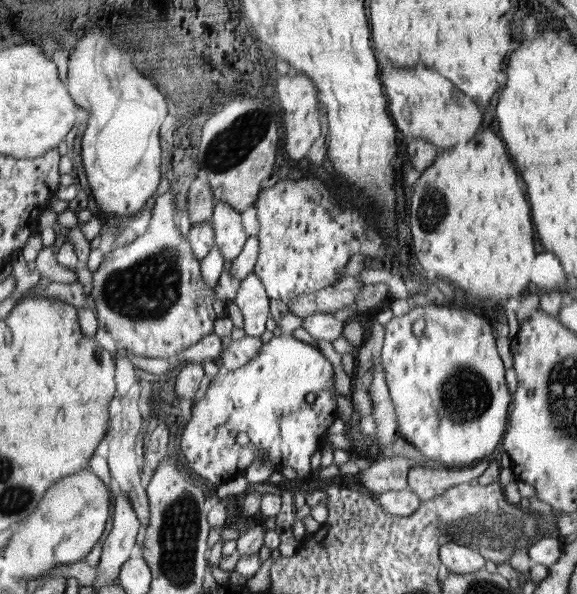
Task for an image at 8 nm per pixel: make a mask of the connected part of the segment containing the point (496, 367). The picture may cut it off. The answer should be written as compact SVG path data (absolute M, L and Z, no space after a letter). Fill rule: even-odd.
M430 306L430 308L416 308L416 312L428 312L428 318L446 318L444 322L424 322L426 327L422 337L417 338L412 333L412 326L414 322L394 322L394 317L385 325L385 337L382 347L382 366L384 372L387 372L387 387L390 389L392 404L395 405L396 416L398 416L399 432L401 436L415 446L424 456L431 460L432 463L440 464L449 469L454 469L456 466L469 466L470 462L474 460L482 460L484 456L492 454L496 450L496 446L500 444L502 436L504 436L504 428L506 428L506 420L508 420L508 408L512 402L510 390L506 386L506 378L504 378L504 364L502 358L496 350L496 338L492 336L490 324L480 318L478 314L466 309L453 309L452 307L444 308L444 306Z

